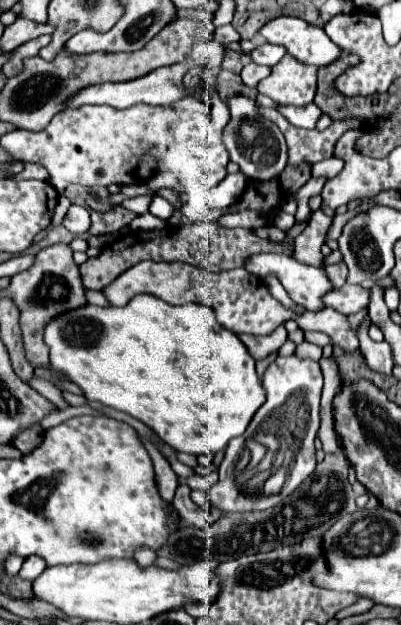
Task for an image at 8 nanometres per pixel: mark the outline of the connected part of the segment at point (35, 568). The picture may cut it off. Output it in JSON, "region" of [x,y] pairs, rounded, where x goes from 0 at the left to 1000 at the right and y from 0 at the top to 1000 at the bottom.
{"region":[[[75,888],[75,891],[65,891],[65,898],[60,898],[55,910],[50,910],[50,923],[85,930],[90,923],[105,920],[110,910],[115,910],[110,894],[100,894],[100,891],[90,891],[90,888]]]}

